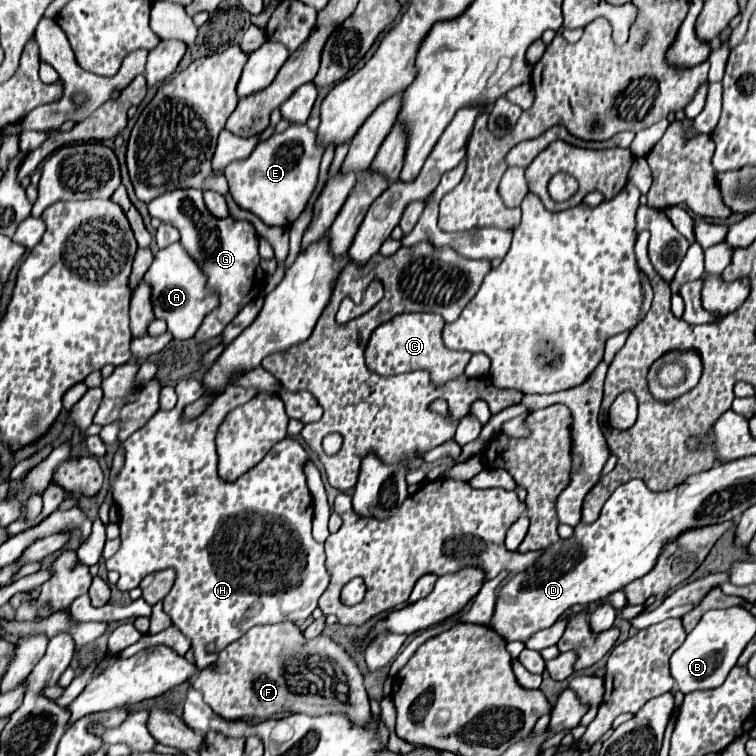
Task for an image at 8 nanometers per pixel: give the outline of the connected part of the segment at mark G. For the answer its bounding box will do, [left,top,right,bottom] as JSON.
[148,188,264,342]

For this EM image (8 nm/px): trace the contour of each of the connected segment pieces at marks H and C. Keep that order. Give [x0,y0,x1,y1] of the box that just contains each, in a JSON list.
[[106,378,328,666],[366,314,470,386]]

